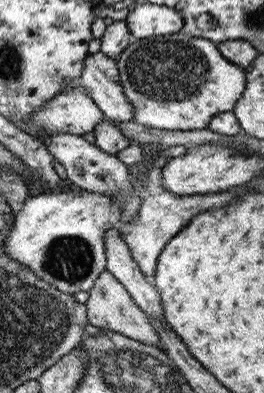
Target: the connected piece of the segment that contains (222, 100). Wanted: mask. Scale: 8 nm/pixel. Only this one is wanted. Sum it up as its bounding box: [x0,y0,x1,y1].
[117,32,246,131]

